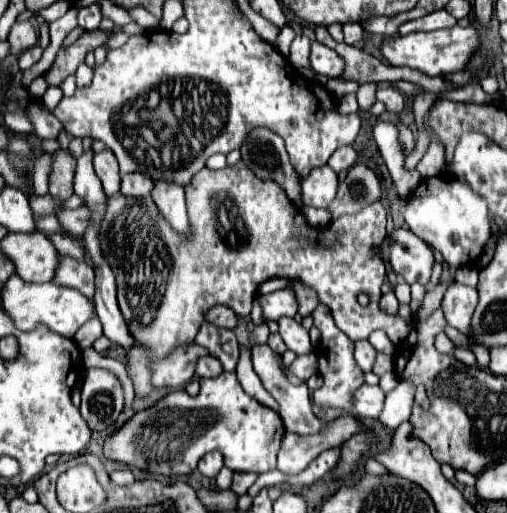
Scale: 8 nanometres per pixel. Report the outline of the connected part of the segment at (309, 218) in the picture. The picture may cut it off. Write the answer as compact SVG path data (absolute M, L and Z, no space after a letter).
M304 206L304 208L302 208L302 214L304 214L306 222L308 222L310 226L316 226L316 228L320 228L320 226L328 226L328 222L332 220L330 212L326 212L326 210L318 210L318 208L308 208L308 206Z

